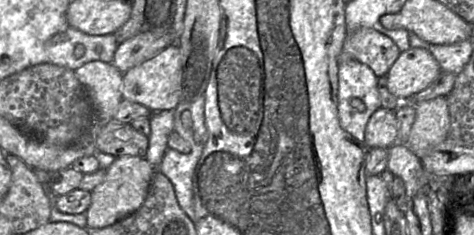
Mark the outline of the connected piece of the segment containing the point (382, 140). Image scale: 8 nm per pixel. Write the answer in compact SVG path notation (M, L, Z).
M380 107L370 117L365 129L366 148L390 148L398 142L395 110Z

